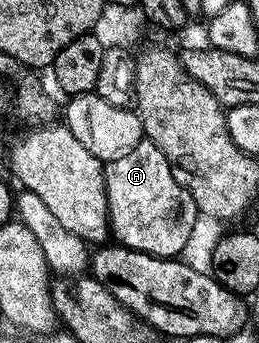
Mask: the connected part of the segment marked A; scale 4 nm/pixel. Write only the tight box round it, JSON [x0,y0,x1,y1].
[104,141,198,259]

